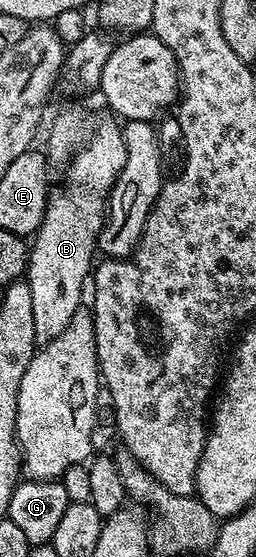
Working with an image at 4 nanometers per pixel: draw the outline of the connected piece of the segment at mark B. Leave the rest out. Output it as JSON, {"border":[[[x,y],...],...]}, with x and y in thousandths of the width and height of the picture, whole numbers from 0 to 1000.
{"border":[[[449,215],[406,217],[355,233],[340,262],[258,298],[266,327],[188,350],[180,386],[121,427],[102,503],[133,544],[133,601],[145,621],[227,609],[273,573],[320,551],[336,513],[367,483],[359,460],[379,460],[391,417],[422,386],[438,338],[492,300],[484,233]]]}

